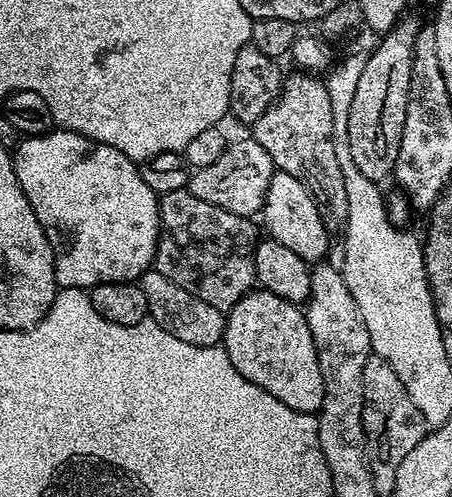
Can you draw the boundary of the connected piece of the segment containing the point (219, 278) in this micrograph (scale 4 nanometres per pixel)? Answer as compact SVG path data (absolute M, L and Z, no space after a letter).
M175 191L159 196L160 205L160 241L156 245L155 270L168 275L170 281L186 289L187 293L214 308L229 312L232 306L243 295L253 290L256 283L256 244L258 234L253 220L247 215L230 213L218 205L210 205L210 201L202 201L191 191Z

